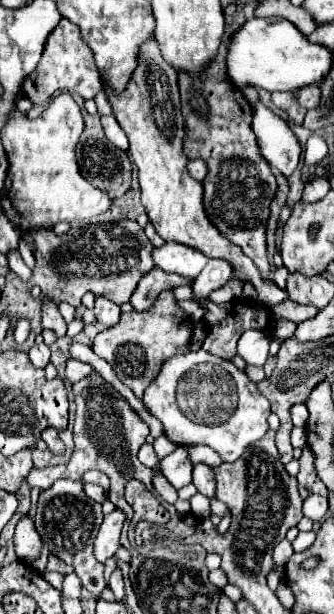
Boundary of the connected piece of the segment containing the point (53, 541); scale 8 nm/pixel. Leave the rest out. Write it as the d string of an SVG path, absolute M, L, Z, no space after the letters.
M57 480L49 490L45 490L39 496L35 528L41 536L41 540L47 542L51 554L55 554L65 564L75 568L75 574L79 576L83 588L89 590L95 598L99 598L101 592L107 588L107 582L103 578L103 566L99 566L99 562L95 562L95 556L91 554L93 540L95 540L95 534L97 534L101 522L103 522L101 504L93 502L91 498L85 496L81 482Z

